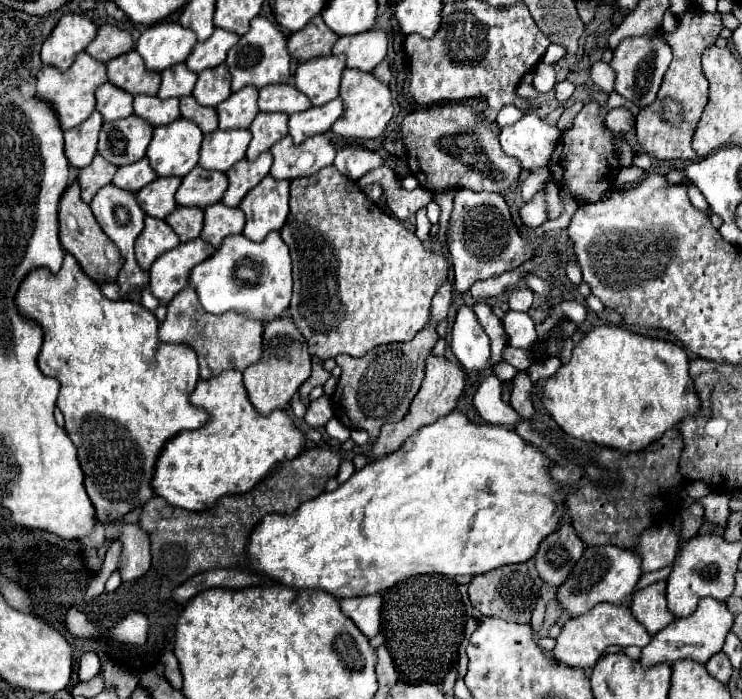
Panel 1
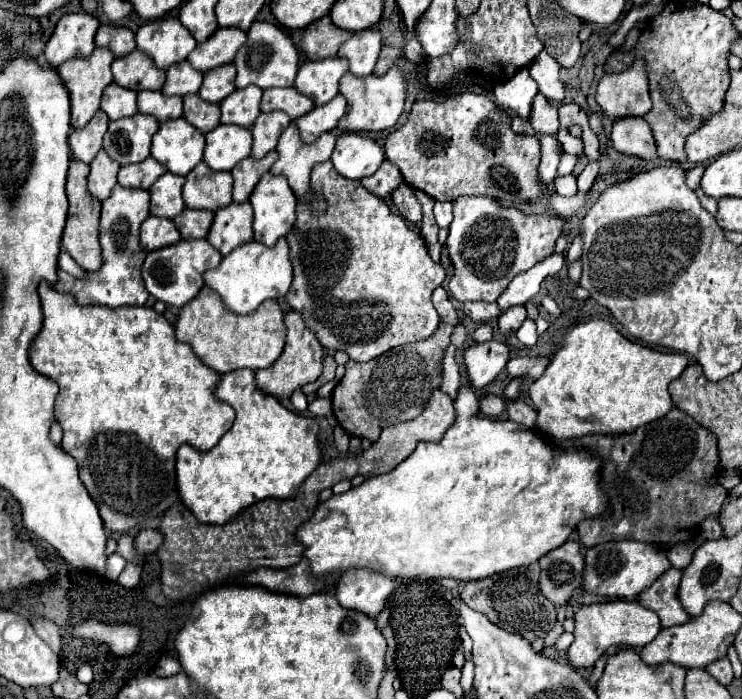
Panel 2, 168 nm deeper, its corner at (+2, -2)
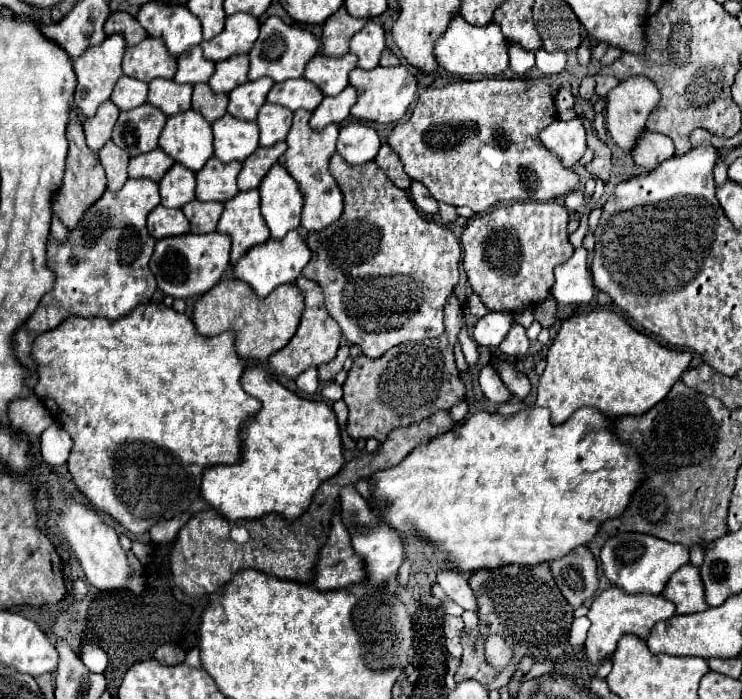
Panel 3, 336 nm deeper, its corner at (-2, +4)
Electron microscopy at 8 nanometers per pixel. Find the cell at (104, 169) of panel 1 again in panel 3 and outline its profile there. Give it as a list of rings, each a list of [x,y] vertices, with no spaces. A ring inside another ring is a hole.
[[[108,140],[102,146],[98,156],[100,156],[100,162],[102,162],[104,170],[106,170],[108,190],[120,190],[124,186],[124,182],[128,180],[126,168],[128,168],[130,156],[124,154],[124,150],[120,150],[112,140]]]

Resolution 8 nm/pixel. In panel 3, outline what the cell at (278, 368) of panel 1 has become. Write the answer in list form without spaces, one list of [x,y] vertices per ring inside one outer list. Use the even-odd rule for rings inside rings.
[[[300,276],[296,278],[296,286],[304,296],[304,312],[300,318],[300,326],[296,330],[296,334],[292,336],[292,340],[278,350],[276,354],[270,356],[270,366],[276,374],[286,376],[286,378],[296,378],[298,374],[302,374],[302,370],[310,368],[310,366],[320,366],[320,364],[328,364],[334,356],[336,350],[340,346],[340,328],[338,324],[328,316],[326,308],[324,308],[324,296],[322,290],[308,278]]]

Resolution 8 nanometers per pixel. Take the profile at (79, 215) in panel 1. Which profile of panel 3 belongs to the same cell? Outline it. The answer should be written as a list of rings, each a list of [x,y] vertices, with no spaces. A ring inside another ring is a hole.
[[[72,114],[70,122],[68,122],[68,144],[70,144],[70,150],[68,150],[68,158],[66,158],[66,174],[62,180],[62,188],[60,188],[58,196],[54,198],[52,210],[68,230],[74,230],[80,224],[80,216],[84,216],[84,210],[88,210],[88,206],[92,206],[104,194],[106,176],[104,176],[104,168],[98,160],[98,154],[86,146],[82,124],[76,114]]]

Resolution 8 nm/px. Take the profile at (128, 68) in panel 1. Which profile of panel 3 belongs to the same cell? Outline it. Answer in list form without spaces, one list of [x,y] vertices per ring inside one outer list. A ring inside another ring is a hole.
[[[146,38],[136,46],[126,48],[122,70],[130,78],[150,82],[154,78],[174,78],[176,58],[168,54],[160,38]]]

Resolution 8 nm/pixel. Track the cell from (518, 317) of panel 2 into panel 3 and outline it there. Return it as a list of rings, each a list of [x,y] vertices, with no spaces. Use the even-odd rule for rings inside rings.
[[[518,322],[512,324],[512,330],[508,330],[504,342],[498,346],[502,354],[508,354],[508,356],[520,356],[520,354],[526,354],[528,350],[528,336],[526,336],[526,328]]]

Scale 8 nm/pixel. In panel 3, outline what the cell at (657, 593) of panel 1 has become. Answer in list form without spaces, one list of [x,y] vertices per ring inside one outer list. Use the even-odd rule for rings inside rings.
[[[686,564],[680,570],[676,570],[662,594],[676,606],[676,614],[692,614],[708,608],[704,602],[700,568],[692,564]]]

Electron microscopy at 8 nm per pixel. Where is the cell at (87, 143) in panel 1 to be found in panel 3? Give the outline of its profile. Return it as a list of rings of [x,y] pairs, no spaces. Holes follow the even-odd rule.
[[[108,100],[104,102],[98,112],[92,116],[92,118],[86,118],[84,120],[84,134],[86,134],[86,142],[88,142],[88,148],[92,152],[98,152],[108,140],[110,140],[110,132],[116,124],[116,118],[118,118],[118,108]]]

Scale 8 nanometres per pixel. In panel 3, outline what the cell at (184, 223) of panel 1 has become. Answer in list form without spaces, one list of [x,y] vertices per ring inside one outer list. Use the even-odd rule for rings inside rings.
[[[192,200],[182,208],[184,216],[190,222],[192,234],[214,232],[222,210],[224,210],[224,204],[220,202],[200,202],[200,200]]]

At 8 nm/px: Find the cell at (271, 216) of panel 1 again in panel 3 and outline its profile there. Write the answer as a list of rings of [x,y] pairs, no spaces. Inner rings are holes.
[[[274,164],[260,184],[262,198],[262,216],[270,228],[270,236],[280,240],[290,230],[300,226],[302,212],[302,192],[288,170],[280,164]]]

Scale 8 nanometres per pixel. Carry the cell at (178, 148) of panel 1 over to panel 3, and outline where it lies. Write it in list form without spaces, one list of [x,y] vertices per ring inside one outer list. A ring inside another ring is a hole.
[[[194,110],[174,114],[160,134],[160,148],[178,164],[196,172],[214,154],[212,126]]]

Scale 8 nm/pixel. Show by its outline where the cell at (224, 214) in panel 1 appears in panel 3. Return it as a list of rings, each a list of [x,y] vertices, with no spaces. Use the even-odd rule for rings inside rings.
[[[258,190],[238,192],[236,198],[228,200],[216,230],[232,238],[232,262],[236,262],[252,246],[266,242],[270,238],[270,230],[260,214]]]

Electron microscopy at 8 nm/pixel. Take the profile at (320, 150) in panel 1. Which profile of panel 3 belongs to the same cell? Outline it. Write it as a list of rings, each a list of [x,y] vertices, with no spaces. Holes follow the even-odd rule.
[[[296,110],[294,112],[294,124],[290,128],[290,134],[286,138],[288,150],[280,158],[280,164],[292,174],[292,178],[298,182],[302,194],[304,194],[304,208],[302,208],[302,230],[322,230],[328,224],[336,222],[342,214],[342,192],[336,186],[336,180],[328,174],[328,160],[336,152],[336,140],[338,140],[338,126],[330,124],[322,132],[316,132],[308,126],[310,112],[308,110]]]

